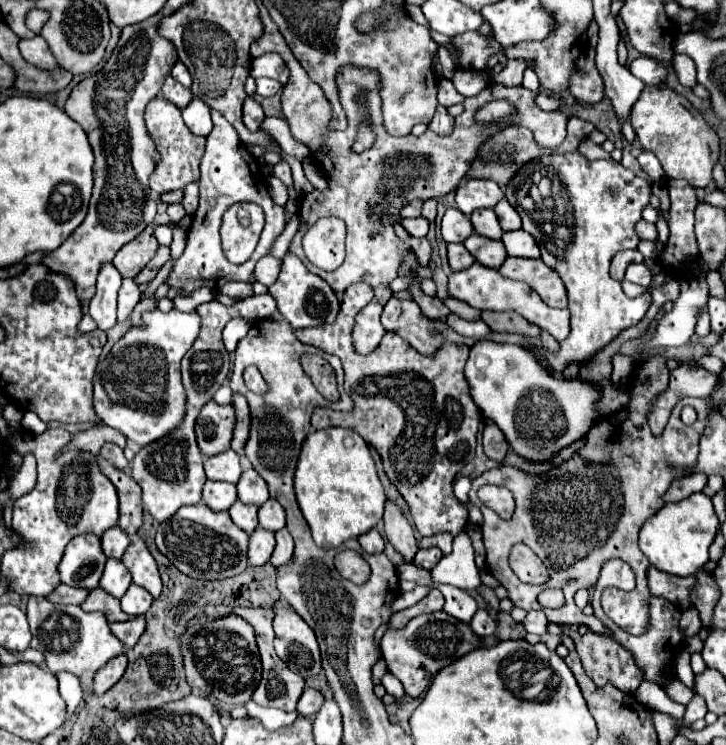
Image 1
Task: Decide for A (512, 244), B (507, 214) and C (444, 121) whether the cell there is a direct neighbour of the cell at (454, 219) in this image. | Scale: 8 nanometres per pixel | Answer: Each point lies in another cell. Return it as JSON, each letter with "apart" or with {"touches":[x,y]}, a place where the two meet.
{"A":"apart","B":"apart","C":"apart"}

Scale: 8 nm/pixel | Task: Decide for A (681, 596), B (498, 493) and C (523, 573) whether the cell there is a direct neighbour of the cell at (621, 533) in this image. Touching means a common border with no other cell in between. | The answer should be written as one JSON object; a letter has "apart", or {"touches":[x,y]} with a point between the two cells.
{"A":{"touches":[646,582]},"B":{"touches":[491,508]},"C":{"touches":[536,556]}}

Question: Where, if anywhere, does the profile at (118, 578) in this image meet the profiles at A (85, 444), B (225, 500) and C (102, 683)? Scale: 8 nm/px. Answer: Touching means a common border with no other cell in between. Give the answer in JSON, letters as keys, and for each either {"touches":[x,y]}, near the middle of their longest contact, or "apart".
{"A":"apart","B":"apart","C":"apart"}

